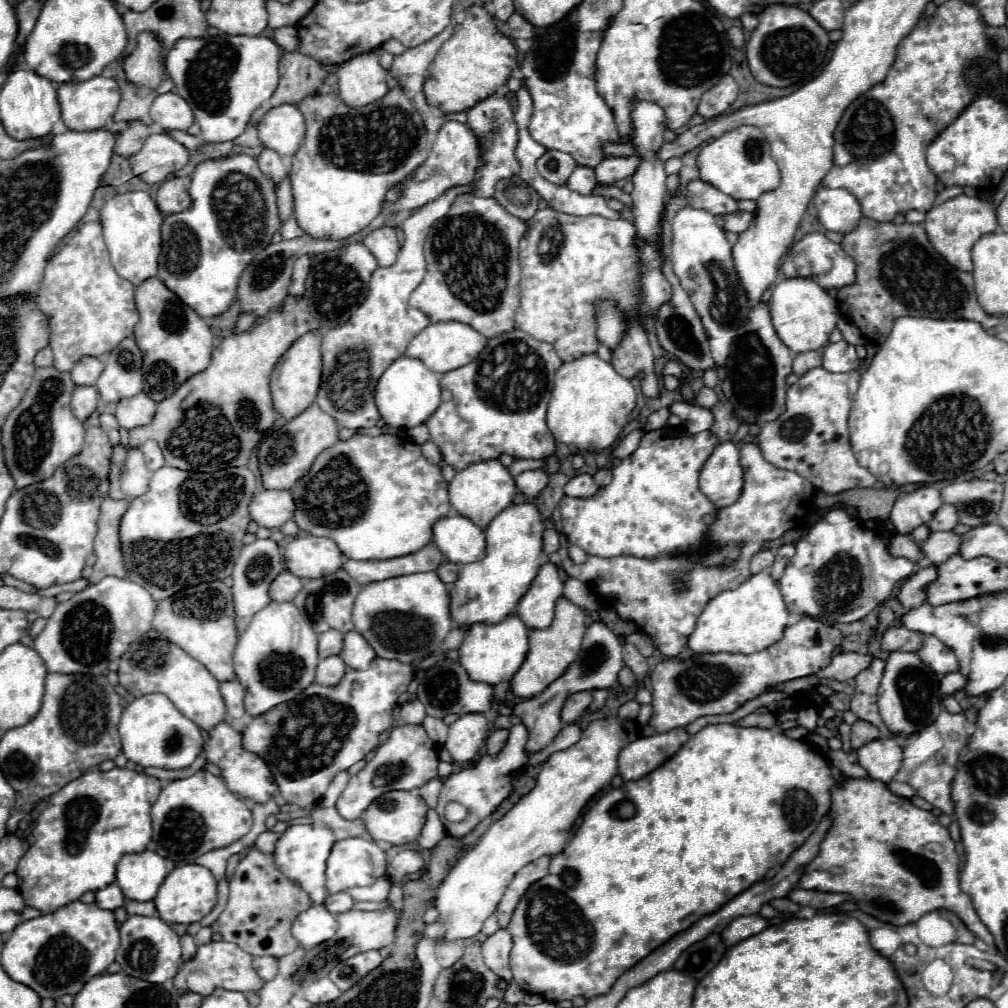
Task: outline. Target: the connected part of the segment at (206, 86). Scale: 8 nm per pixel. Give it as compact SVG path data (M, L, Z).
M216 35L202 39L180 39L170 53L166 55L166 71L174 81L174 91L188 101L194 111L194 119L200 125L200 139L204 143L222 143L234 141L244 133L250 115L270 99L278 85L278 61L280 47L268 37L232 37L232 35Z

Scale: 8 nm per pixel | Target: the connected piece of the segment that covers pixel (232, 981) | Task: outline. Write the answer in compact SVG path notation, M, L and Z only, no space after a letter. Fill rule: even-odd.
M210 941L206 945L200 945L194 959L184 961L178 967L178 973L172 979L174 991L176 991L176 995L192 991L192 993L198 993L202 997L210 995L216 987L230 989L230 991L242 991L242 993L258 991L258 989L262 989L264 981L258 977L258 973L254 973L252 959L254 959L252 955L248 955L238 945L228 943L228 941Z

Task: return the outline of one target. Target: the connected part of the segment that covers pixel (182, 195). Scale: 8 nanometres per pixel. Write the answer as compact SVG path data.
M172 177L164 181L156 193L156 205L160 213L180 213L182 209L190 207L190 195L188 195L190 179L188 177Z

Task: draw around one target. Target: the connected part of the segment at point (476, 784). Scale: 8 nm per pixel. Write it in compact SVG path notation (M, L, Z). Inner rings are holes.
M520 723L520 725L512 725L510 731L508 731L508 741L506 745L502 747L502 751L498 755L484 755L476 765L474 769L462 769L460 773L454 773L450 775L444 785L442 785L442 791L440 791L440 801L438 801L438 807L436 807L436 813L440 815L440 819L444 821L446 825L446 831L450 835L456 835L456 837L462 837L466 833L470 833L482 819L486 819L510 793L512 793L512 781L510 781L510 773L512 771L518 771L526 761L528 761L528 755L524 751L524 745L528 741L528 729ZM450 801L456 801L456 803L462 803L466 809L468 809L468 815L464 821L460 823L450 823L444 819L444 807L450 803Z

